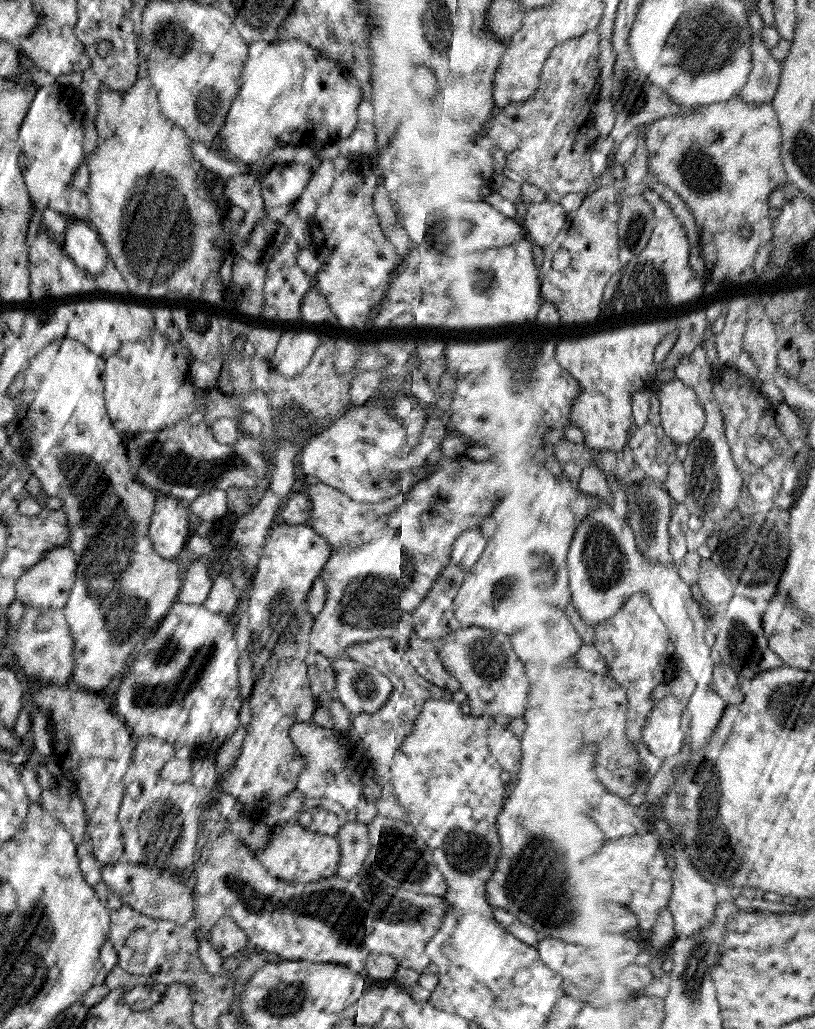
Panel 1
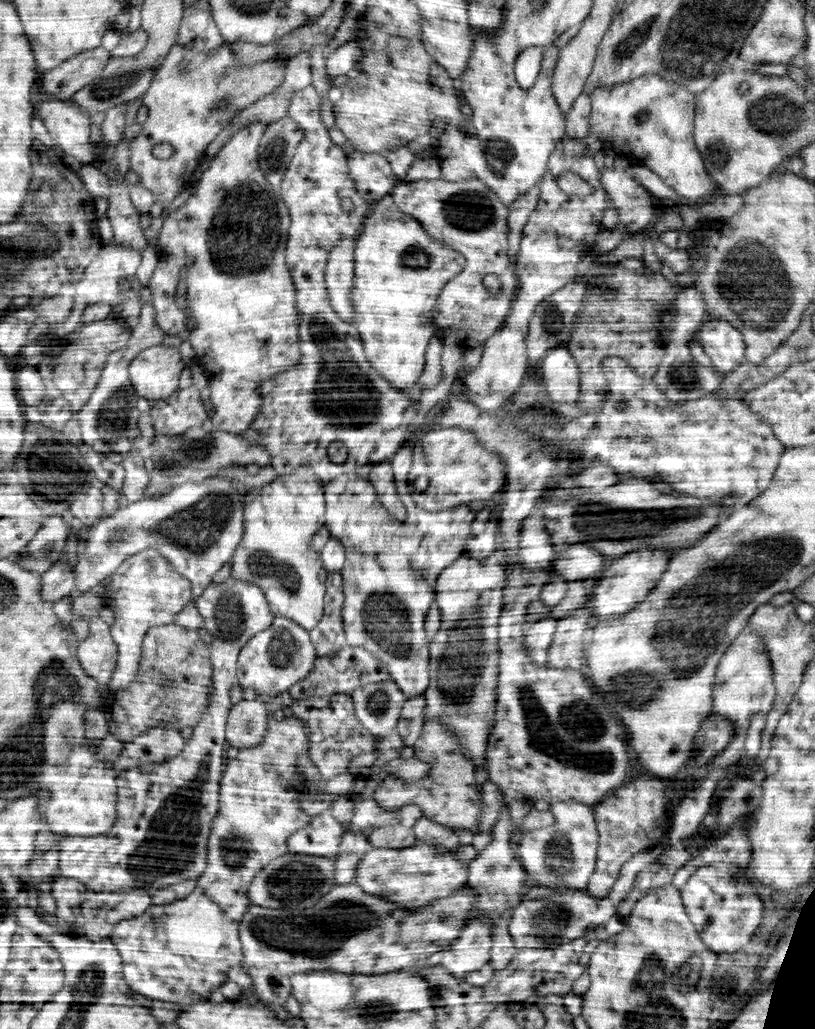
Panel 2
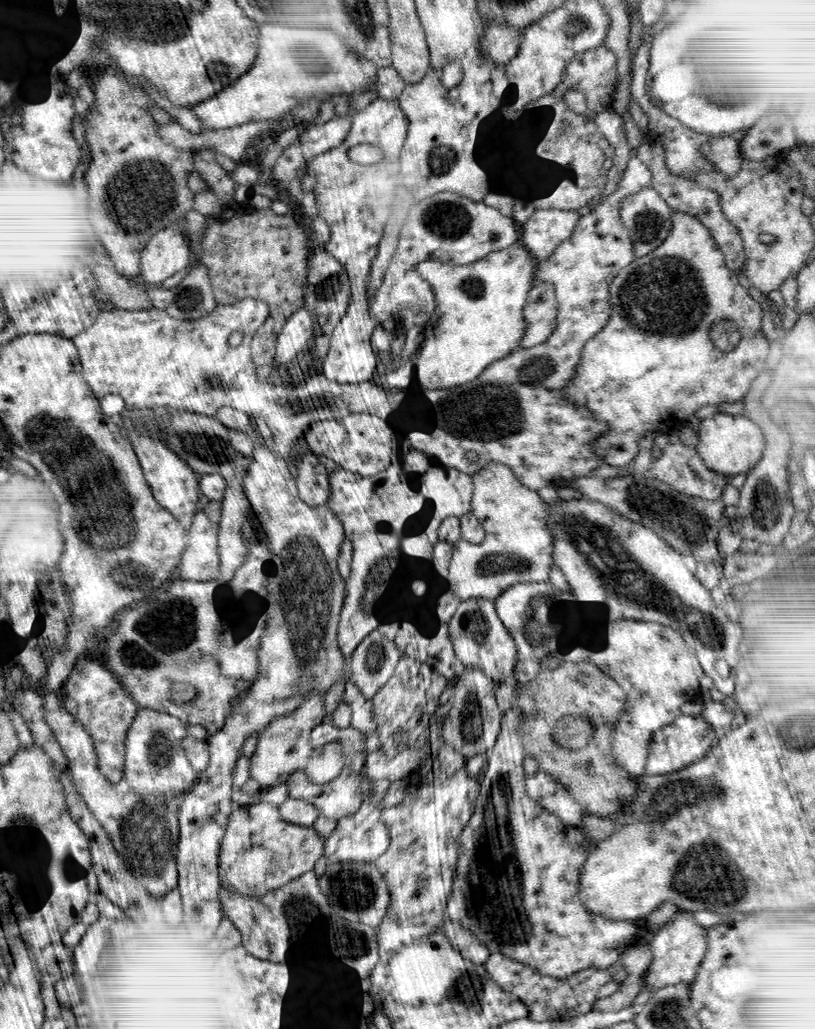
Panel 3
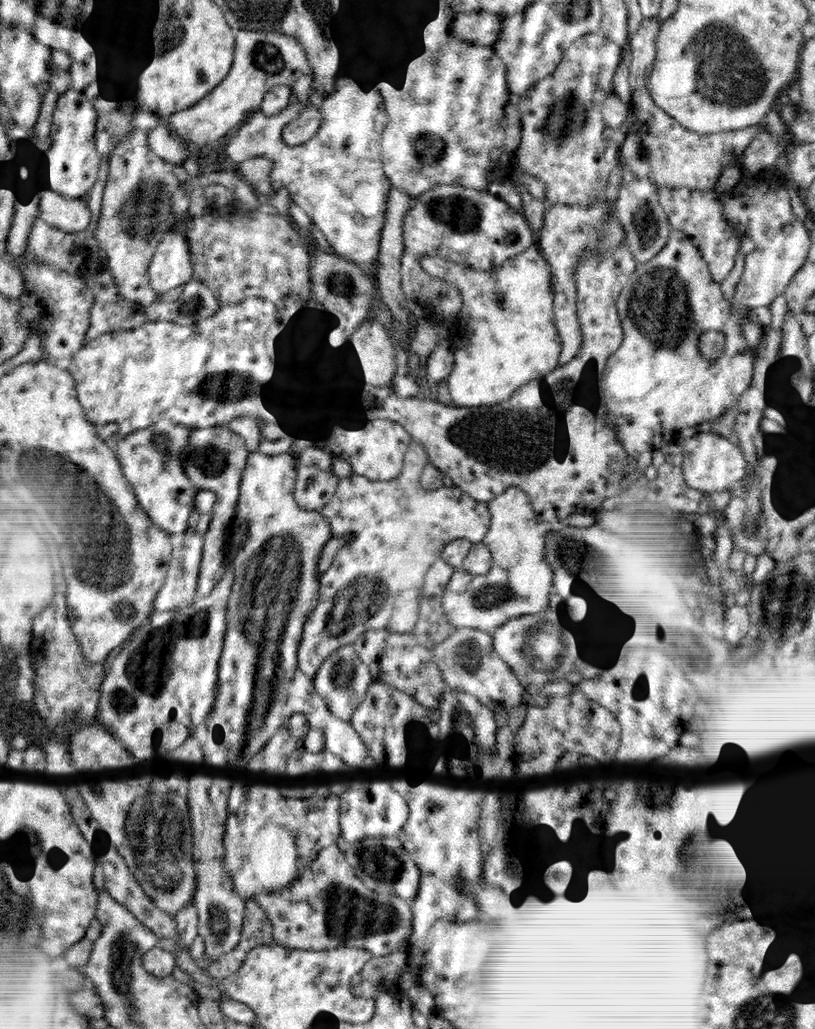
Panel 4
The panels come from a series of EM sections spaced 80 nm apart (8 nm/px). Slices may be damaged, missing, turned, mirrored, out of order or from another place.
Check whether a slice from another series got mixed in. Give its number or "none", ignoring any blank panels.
none

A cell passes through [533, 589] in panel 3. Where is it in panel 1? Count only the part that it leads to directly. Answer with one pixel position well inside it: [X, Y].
[550, 860]

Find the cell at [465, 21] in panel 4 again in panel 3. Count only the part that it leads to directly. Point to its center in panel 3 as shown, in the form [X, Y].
[500, 44]

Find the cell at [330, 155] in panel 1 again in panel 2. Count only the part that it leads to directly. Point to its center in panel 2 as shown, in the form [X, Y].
[576, 124]

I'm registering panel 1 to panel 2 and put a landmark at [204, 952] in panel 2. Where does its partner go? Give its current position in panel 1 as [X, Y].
[465, 962]

